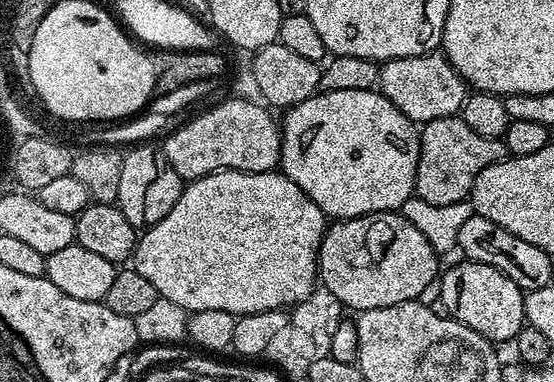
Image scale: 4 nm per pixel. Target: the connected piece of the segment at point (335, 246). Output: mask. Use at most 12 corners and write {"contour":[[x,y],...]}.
{"contour":[[397,211],[327,227],[318,278],[343,309],[418,300],[439,253]]}

